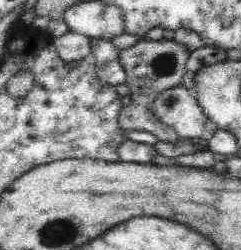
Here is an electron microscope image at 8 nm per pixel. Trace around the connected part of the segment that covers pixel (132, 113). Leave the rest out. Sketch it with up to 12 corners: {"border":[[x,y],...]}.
{"border":[[172,37],[142,38],[119,50],[131,103],[117,116],[124,132],[176,144],[150,104],[182,85],[189,55]]}

